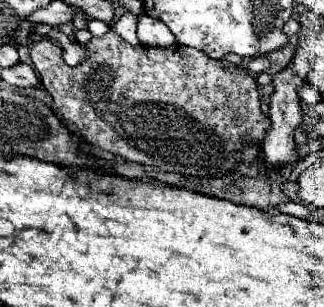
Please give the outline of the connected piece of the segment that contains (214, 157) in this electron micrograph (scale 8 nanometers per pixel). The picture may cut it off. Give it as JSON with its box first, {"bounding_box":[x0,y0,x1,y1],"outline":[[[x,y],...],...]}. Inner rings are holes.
{"bounding_box":[30,32,270,176],"outline":[[[108,32],[102,38],[92,38],[86,46],[88,58],[76,68],[64,64],[60,50],[56,50],[52,42],[36,42],[30,48],[32,64],[40,74],[42,86],[54,98],[58,114],[84,142],[148,168],[190,176],[220,176],[228,170],[240,170],[254,176],[256,172],[266,170],[262,154],[254,162],[256,168],[254,164],[242,164],[238,156],[244,136],[260,144],[270,126],[270,120],[260,110],[258,84],[244,68],[238,66],[234,72],[228,72],[218,60],[182,44],[170,48],[148,48],[142,44],[130,46],[114,32]]]}

